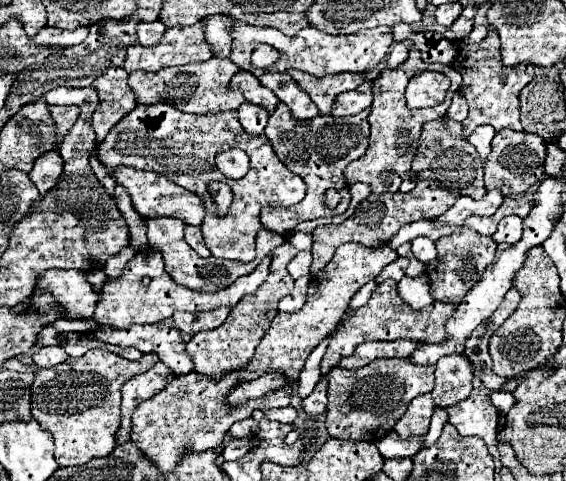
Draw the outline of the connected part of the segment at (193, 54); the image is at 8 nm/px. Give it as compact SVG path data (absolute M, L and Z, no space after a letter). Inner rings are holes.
M197 23L197 25L191 25L191 27L171 27L171 29L167 29L163 33L161 41L155 47L143 47L139 41L135 41L133 45L127 47L127 57L125 57L123 69L129 71L129 73L137 71L137 69L157 73L165 67L187 65L187 63L195 63L195 61L207 61L209 57L213 57L213 53L209 49L209 43L203 37L203 25Z

